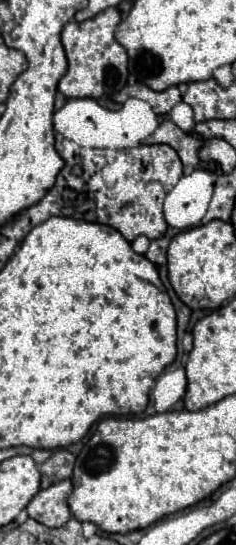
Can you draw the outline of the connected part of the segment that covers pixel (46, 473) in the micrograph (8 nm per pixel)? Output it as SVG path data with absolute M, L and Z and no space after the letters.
M55 450L47 462L39 464L41 488L47 488L59 480L71 478L73 464L75 464L75 456L69 450Z

